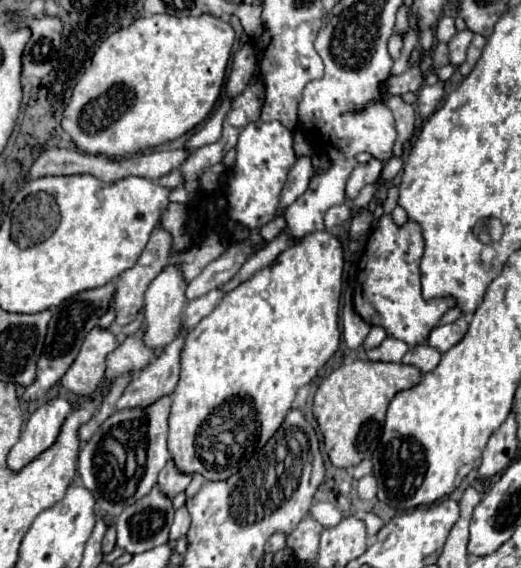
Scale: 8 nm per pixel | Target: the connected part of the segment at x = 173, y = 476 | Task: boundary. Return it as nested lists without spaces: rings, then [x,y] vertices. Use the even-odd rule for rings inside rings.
[[[169,461],[165,465],[165,469],[159,473],[159,481],[157,481],[161,493],[169,499],[173,499],[177,493],[183,493],[189,483],[191,483],[191,475],[181,475],[177,471],[177,467],[173,467],[173,461]]]

